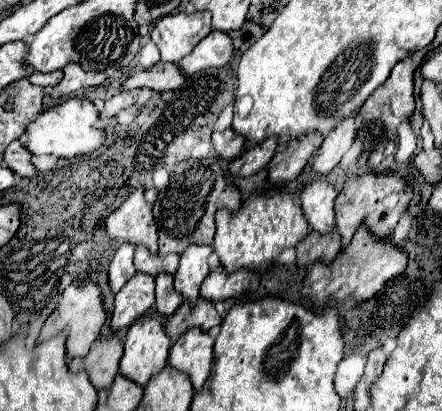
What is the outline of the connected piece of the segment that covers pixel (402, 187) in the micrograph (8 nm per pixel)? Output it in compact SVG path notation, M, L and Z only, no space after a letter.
M364 174L364 176L348 178L344 190L336 198L336 228L342 236L340 252L348 248L354 232L360 226L366 226L376 240L388 240L402 214L408 210L410 200L412 200L412 186L408 186L396 174L378 174L378 176Z

